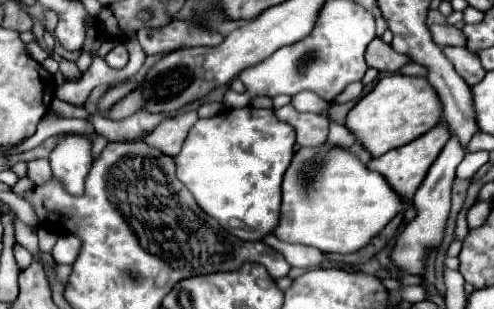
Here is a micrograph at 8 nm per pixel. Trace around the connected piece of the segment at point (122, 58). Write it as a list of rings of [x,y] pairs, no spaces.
[[[116,46],[114,50],[110,50],[110,52],[104,56],[104,60],[106,60],[106,64],[108,64],[110,68],[120,70],[120,68],[124,68],[124,66],[128,64],[128,52],[126,52],[124,46]]]

